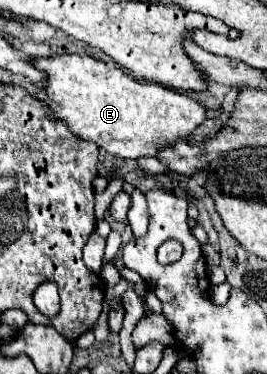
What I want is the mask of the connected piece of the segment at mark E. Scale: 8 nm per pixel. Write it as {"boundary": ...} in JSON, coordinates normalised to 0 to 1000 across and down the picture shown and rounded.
{"boundary":[[[236,144],[206,155],[139,155],[131,176],[176,193],[169,251],[191,267],[176,273],[176,283],[206,299],[206,310],[221,321],[243,321],[258,348],[273,358],[296,358],[296,369],[348,374],[371,396],[446,422],[521,422],[521,417],[566,422],[596,412],[596,396],[633,396],[640,385],[663,385],[775,321],[775,289],[738,267],[723,267],[715,257],[655,246],[596,219],[506,214],[491,209],[491,198],[468,198],[461,182],[408,176],[326,144],[311,150]]]}

